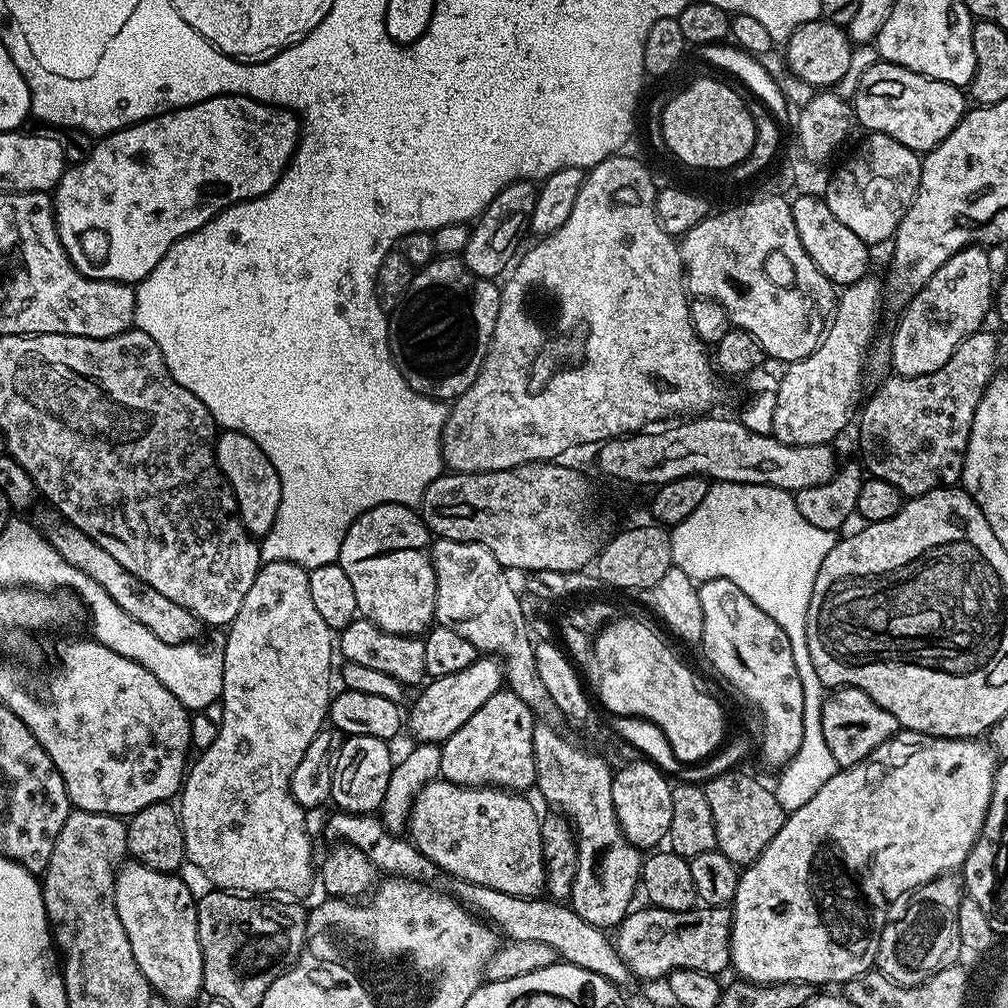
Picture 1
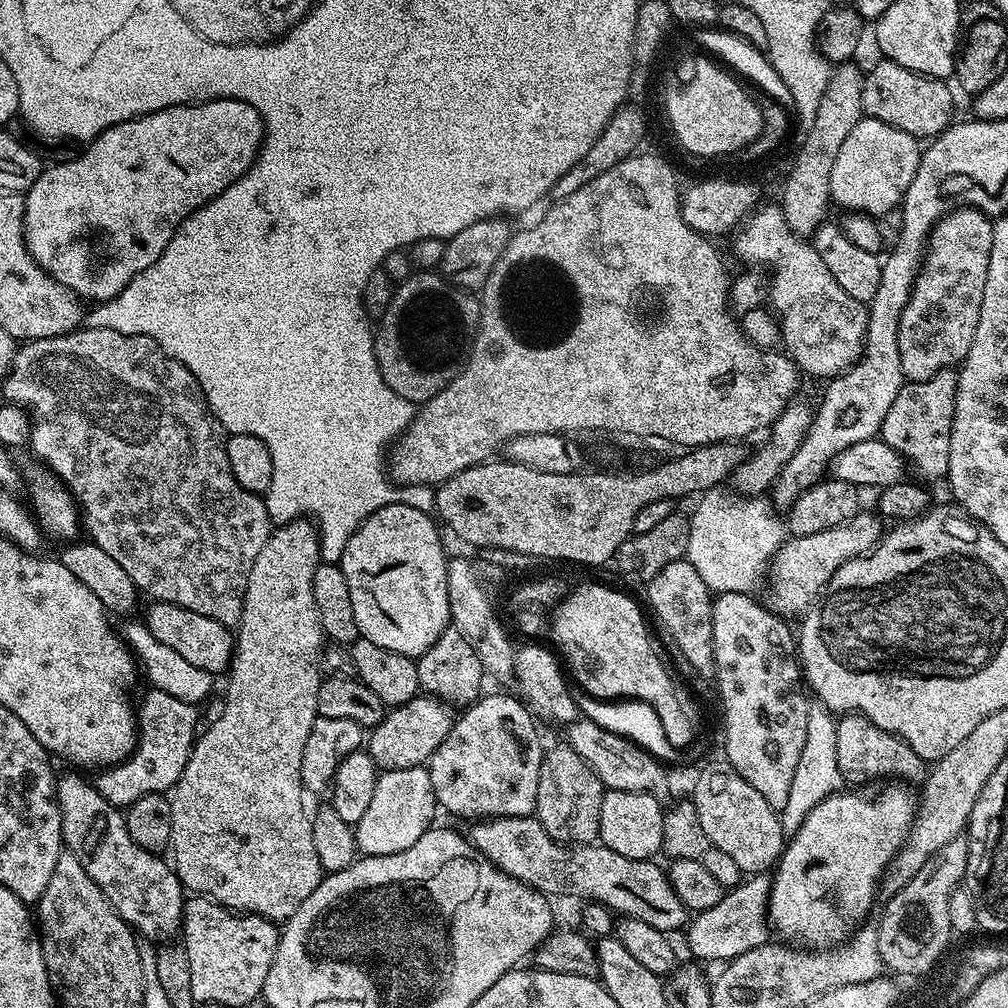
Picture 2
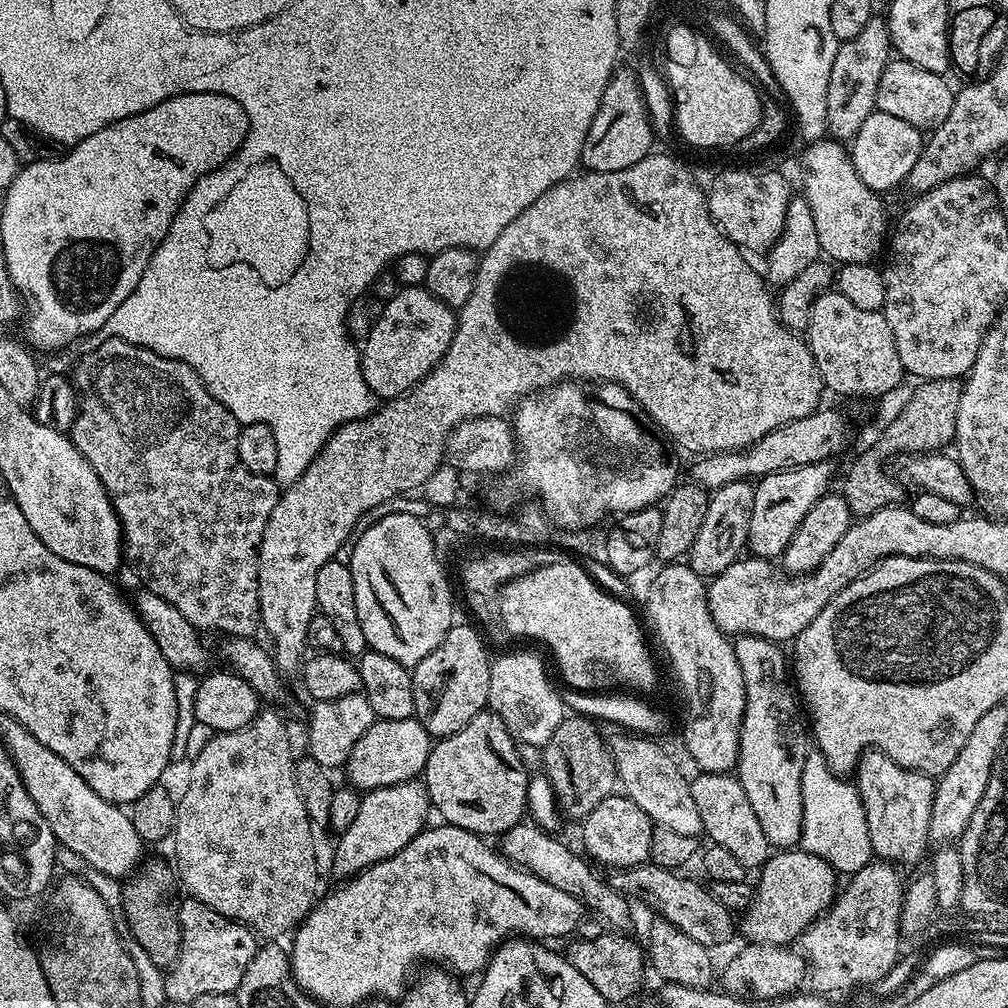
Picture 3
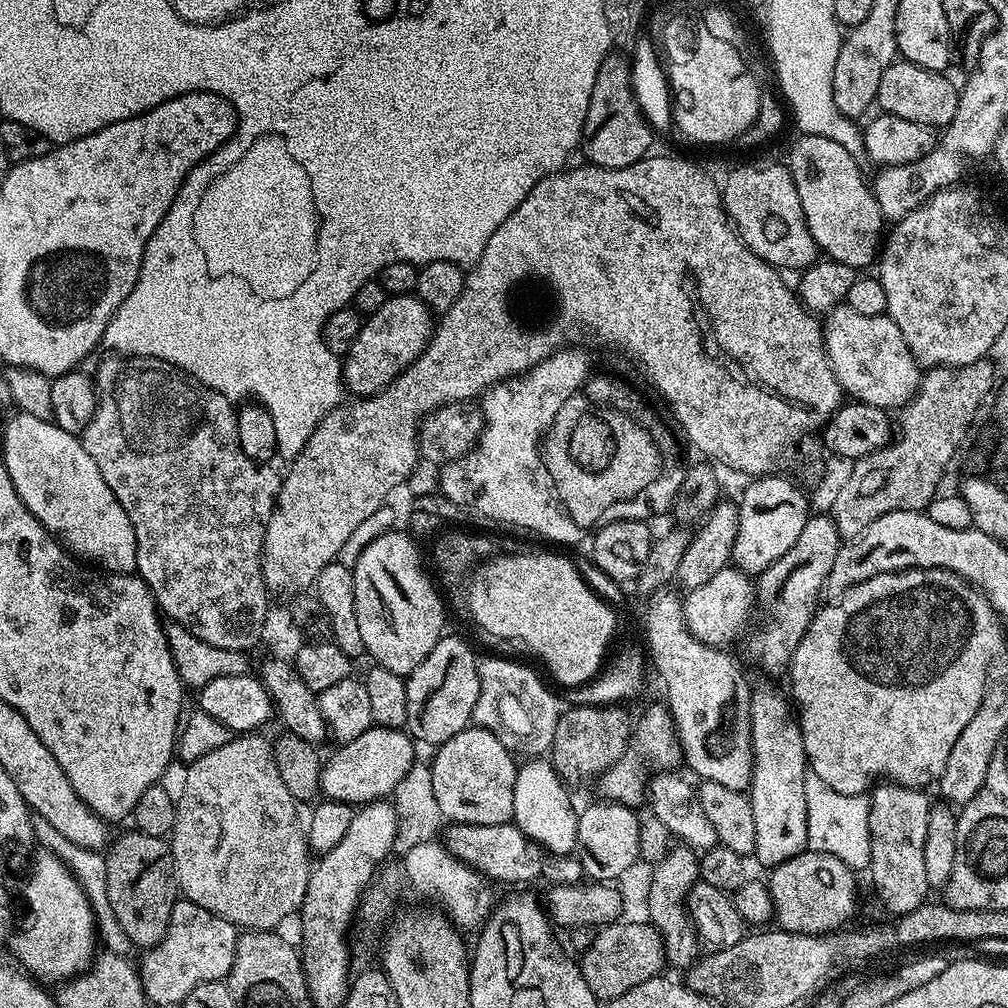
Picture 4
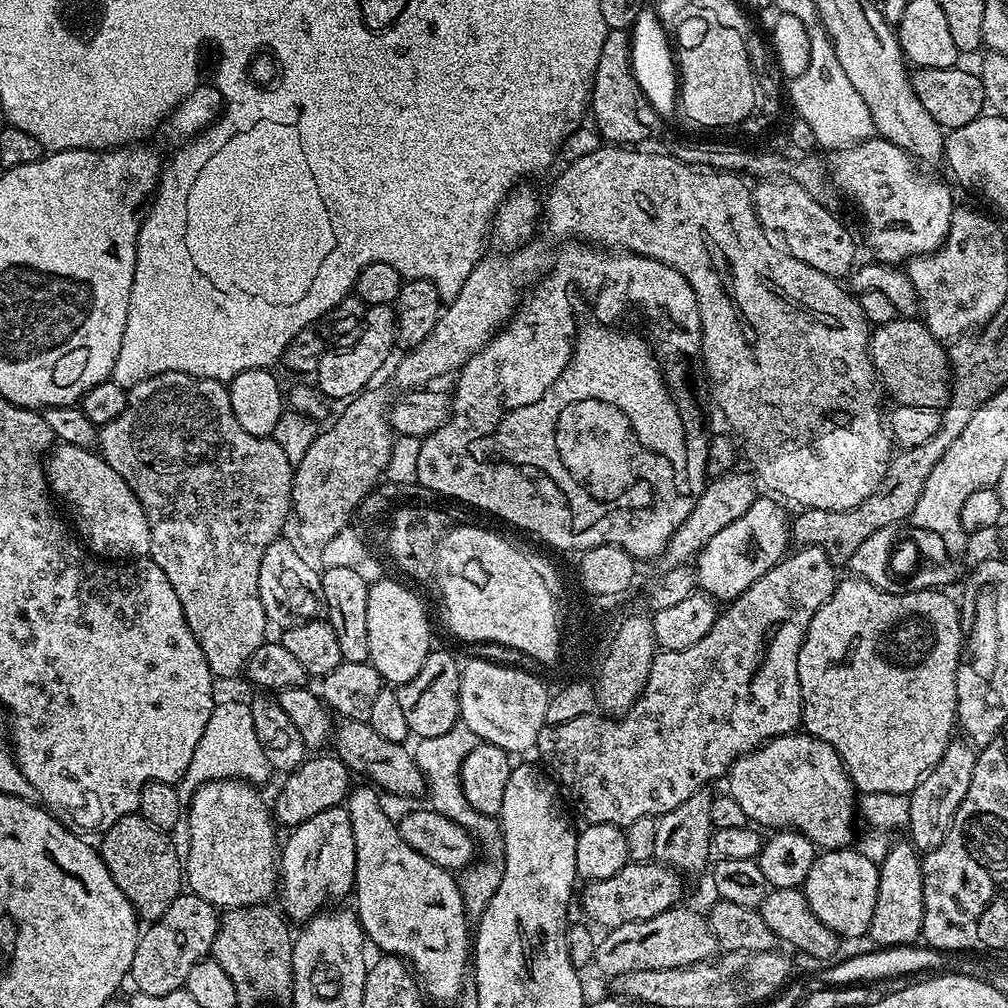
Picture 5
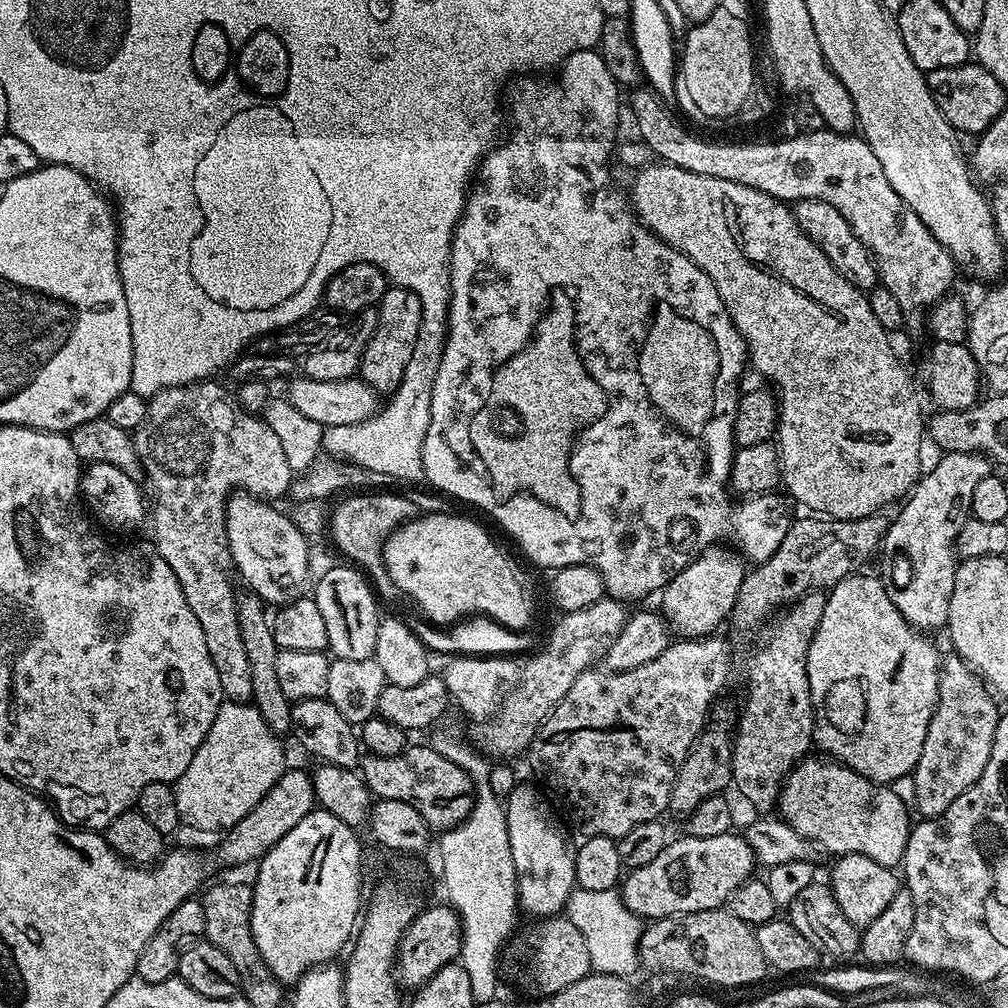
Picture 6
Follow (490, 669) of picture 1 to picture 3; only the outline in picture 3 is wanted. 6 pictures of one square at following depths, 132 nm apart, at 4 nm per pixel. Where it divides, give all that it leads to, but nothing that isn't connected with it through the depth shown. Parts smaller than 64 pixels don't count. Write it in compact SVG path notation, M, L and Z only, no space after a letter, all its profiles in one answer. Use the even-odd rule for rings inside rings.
M415 718L377 720L358 742L354 742L354 750L350 750L347 783L357 790L371 790L415 781L423 773L433 743L433 737Z

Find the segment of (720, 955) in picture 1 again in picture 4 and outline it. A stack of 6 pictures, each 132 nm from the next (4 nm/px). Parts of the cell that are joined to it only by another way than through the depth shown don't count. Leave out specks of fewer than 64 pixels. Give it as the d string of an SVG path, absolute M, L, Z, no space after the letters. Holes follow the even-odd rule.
M805 850L794 858L771 869L772 880L767 886L772 891L774 920L783 931L797 932L807 936L832 934L856 912L856 876L853 869L834 858L834 854L822 854Z

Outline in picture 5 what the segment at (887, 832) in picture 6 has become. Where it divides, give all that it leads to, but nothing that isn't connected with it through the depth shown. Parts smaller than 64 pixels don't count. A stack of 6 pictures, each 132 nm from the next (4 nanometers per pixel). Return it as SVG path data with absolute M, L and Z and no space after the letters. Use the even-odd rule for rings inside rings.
M796 734L791 738L781 739L776 746L776 753L773 756L767 756L764 750L757 750L738 757L726 773L726 781L728 780L727 795L732 796L734 802L738 802L738 806L742 806L742 814L746 814L749 821L761 829L795 830L801 832L806 838L810 838L810 842L815 844L817 849L820 850L849 847L853 843L852 827L855 826L856 820L858 821L858 789L853 784L852 779L849 778L848 771L844 768L844 759L836 753L834 746L830 746L826 741L818 739L817 736L809 736L807 734Z

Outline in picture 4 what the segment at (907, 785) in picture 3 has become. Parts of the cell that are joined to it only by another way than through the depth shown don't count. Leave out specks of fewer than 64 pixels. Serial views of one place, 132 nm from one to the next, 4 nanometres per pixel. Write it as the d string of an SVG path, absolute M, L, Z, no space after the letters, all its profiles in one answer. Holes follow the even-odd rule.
M880 782L870 792L870 873L876 883L876 896L893 917L917 910L929 899L926 882L927 791L908 788L904 784Z

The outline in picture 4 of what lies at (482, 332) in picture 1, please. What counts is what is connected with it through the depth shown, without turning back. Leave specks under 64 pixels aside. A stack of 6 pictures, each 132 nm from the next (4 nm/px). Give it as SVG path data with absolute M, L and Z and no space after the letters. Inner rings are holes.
M389 296L385 304L361 323L354 346L342 358L345 389L356 398L377 396L422 355L424 347L432 341L433 331L434 314L419 296Z

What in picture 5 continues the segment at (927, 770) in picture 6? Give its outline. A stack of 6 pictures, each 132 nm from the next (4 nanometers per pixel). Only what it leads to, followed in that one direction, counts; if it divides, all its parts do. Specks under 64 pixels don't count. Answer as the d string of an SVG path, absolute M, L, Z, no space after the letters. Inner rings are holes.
M953 739L942 754L940 761L934 766L934 770L927 772L921 784L908 796L910 818L906 832L907 835L912 835L910 843L917 852L923 854L942 846L954 822L954 814L958 814L970 790L977 755L977 749L967 739Z

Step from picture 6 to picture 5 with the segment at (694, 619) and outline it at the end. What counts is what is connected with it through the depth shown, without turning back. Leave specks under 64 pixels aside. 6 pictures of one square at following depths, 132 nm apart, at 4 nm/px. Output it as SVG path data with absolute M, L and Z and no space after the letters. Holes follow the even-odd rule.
M758 498L738 518L738 522L730 522L726 530L718 530L710 542L695 557L694 571L699 591L709 595L717 602L731 602L762 578L778 561L784 559L790 545L790 512L779 499Z

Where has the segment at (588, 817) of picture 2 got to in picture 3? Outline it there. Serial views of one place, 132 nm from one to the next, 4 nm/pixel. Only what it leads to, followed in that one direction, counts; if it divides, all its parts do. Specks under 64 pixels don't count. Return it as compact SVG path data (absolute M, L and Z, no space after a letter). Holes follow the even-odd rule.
M579 714L565 715L564 721L554 730L550 742L542 745L544 752L543 775L547 776L556 795L556 807L565 817L576 822L610 795L617 791L616 767L609 754L605 739L589 717ZM593 724L593 725L592 725ZM568 815L568 816L567 816Z

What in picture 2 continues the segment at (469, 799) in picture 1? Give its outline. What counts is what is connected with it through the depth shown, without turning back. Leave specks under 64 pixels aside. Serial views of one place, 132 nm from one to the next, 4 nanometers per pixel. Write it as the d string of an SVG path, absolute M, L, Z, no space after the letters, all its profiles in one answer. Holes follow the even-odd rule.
M535 815L497 816L475 821L466 835L477 850L506 874L518 878L539 892L555 898L565 892L581 896L581 901L603 904L605 908L624 918L641 920L665 934L675 928L683 929L690 919L688 908L674 894L667 871L656 865L655 859L635 860L614 854L605 844L557 844L546 834Z

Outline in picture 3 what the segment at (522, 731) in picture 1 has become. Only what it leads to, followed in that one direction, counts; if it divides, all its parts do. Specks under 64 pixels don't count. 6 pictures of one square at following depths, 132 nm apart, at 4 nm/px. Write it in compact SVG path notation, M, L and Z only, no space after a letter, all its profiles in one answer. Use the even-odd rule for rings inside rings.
M485 710L470 718L458 734L437 739L432 745L428 761L422 773L422 783L428 792L431 807L440 811L439 819L462 830L470 830L481 838L499 837L514 825L521 823L528 812L528 781L530 772L524 769L524 760L517 740L508 733L502 718L491 710Z

